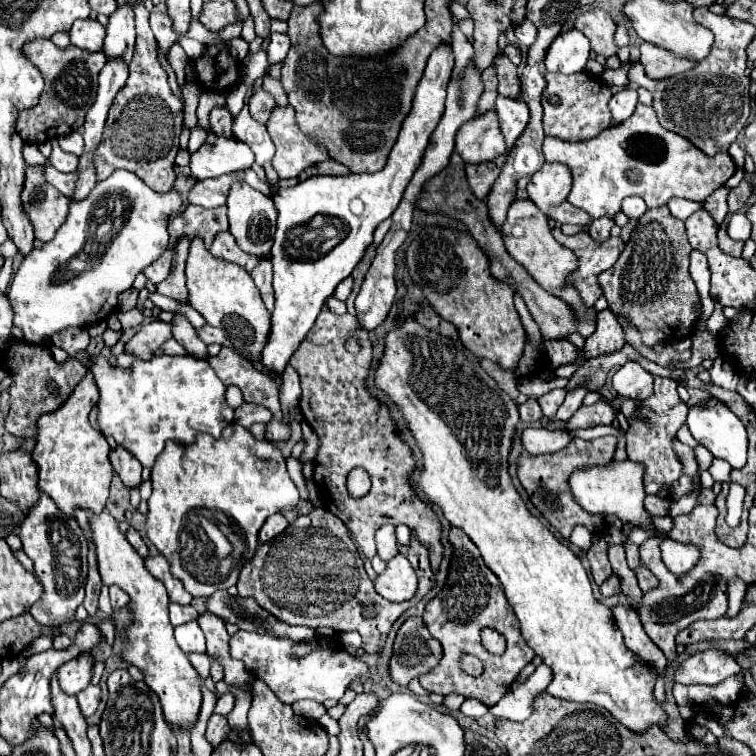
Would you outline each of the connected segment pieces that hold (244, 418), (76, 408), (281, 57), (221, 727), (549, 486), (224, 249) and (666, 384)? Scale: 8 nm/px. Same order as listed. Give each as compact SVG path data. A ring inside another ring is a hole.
M244 403L242 407L238 407L238 409L234 411L234 421L240 423L242 427L250 429L254 423L268 423L268 421L270 421L270 413L268 413L268 409L264 409L264 407Z
M88 373L80 381L80 385L74 389L72 397L56 413L46 413L44 417L38 419L38 437L36 437L36 445L34 445L34 451L32 451L32 459L38 465L38 489L42 493L46 493L48 497L52 497L56 507L68 517L74 517L76 509L102 513L104 511L104 503L108 499L110 481L112 481L112 475L114 475L114 469L112 469L110 459L108 459L108 453L110 453L108 441L88 421L90 411L96 405L96 397L98 397L96 383L92 381L92 373Z
M272 33L268 43L268 69L265 74L269 73L270 67L285 60L290 46L291 41L287 34Z
M212 715L208 721L208 731L206 731L206 739L216 747L218 743L222 743L230 733L230 725L226 721L226 717L222 715Z
M608 435L608 437L600 437L600 439L592 439L592 441L582 441L582 439L572 439L564 449L556 451L556 453L546 453L546 455L538 455L538 457L528 457L528 455L520 455L518 457L518 479L522 483L522 487L526 489L532 505L542 513L542 517L564 537L568 539L572 529L576 525L584 525L590 533L594 535L602 535L606 533L606 525L604 519L598 515L590 515L588 511L584 511L576 499L572 497L568 479L576 469L588 469L594 465L608 465L612 461L616 449L616 437Z
M220 233L210 249L210 253L214 257L220 257L224 261L230 261L230 263L236 263L240 267L244 267L246 271L252 271L258 263L260 263L260 257L256 255L250 255L250 253L244 253L238 243L234 241L234 237L230 233Z
M656 377L654 395L648 401L640 403L638 413L634 419L630 419L630 429L626 433L628 459L632 459L634 463L638 461L646 467L644 469L644 491L648 495L656 495L662 489L662 485L672 485L682 475L682 463L678 461L672 449L672 439L676 437L676 431L680 429L680 425L686 421L688 407L678 397L676 387L678 387L676 381Z

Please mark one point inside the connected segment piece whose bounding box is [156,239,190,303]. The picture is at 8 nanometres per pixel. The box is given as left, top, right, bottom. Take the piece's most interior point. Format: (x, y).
(174, 287)

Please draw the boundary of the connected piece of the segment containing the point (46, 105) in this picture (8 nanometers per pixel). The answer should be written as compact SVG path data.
M34 39L24 45L26 57L42 71L46 81L44 93L38 103L38 111L22 111L18 117L18 133L26 143L44 143L52 135L62 137L82 127L86 111L96 101L98 73L104 67L104 53L90 53L68 45L66 49L56 47L50 39Z

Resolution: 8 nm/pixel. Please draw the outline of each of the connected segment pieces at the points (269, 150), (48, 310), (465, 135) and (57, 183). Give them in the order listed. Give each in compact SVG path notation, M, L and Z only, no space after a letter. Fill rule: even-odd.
M246 105L236 115L234 135L236 135L236 139L240 139L240 141L244 141L244 143L250 145L250 149L256 155L256 163L260 167L264 167L264 163L268 163L274 157L274 143L272 143L268 131L266 131L266 125L258 123L250 115L250 111L248 111Z
M130 171L112 173L84 201L72 201L68 219L56 231L56 237L24 257L6 293L14 313L12 321L22 329L24 341L42 343L66 327L88 327L114 313L118 295L130 289L134 277L164 253L168 245L166 227L180 205L182 199L174 189L156 193ZM72 257L88 261L88 269L58 281L54 273Z
M494 109L478 117L472 117L458 129L456 151L466 163L492 161L498 155L504 155L508 151Z
M52 165L46 167L46 179L50 181L50 185L54 185L62 195L72 198L75 190L75 183L78 179L77 171L72 173L58 173Z

